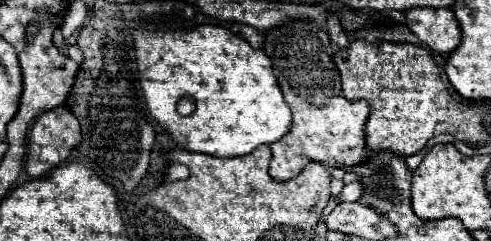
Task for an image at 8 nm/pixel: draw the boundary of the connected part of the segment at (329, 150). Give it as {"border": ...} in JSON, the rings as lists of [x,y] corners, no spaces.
{"border":[[[294,20],[266,32],[264,52],[270,56],[282,94],[292,110],[292,132],[284,140],[270,144],[270,176],[276,182],[296,178],[308,162],[320,162],[336,168],[352,168],[368,160],[364,126],[370,114],[364,100],[348,102],[342,96],[340,74],[334,64],[332,44],[326,30],[310,20]]]}

